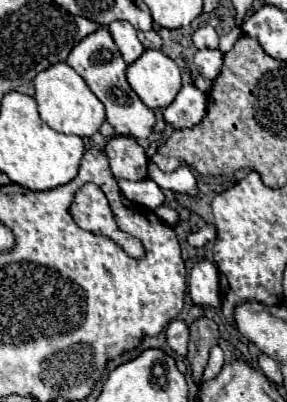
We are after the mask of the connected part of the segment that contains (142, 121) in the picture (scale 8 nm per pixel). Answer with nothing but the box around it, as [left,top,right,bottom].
[66,28,156,138]

